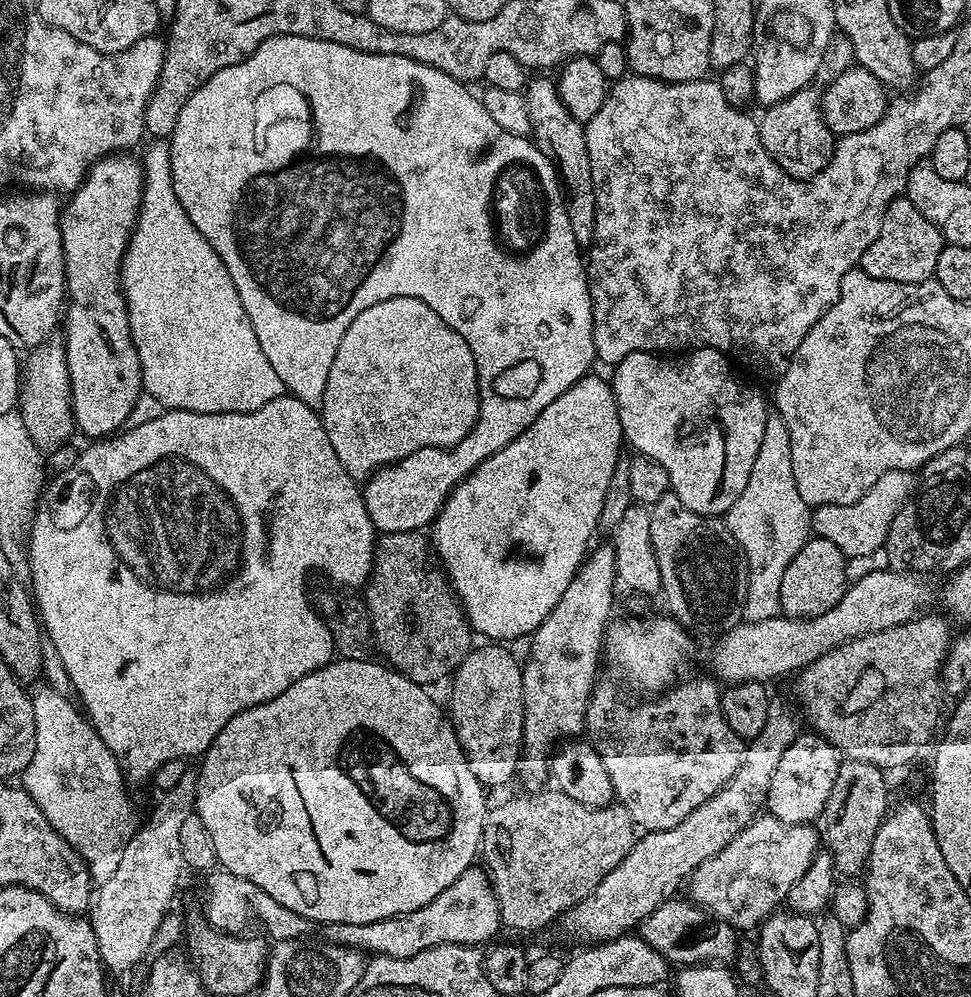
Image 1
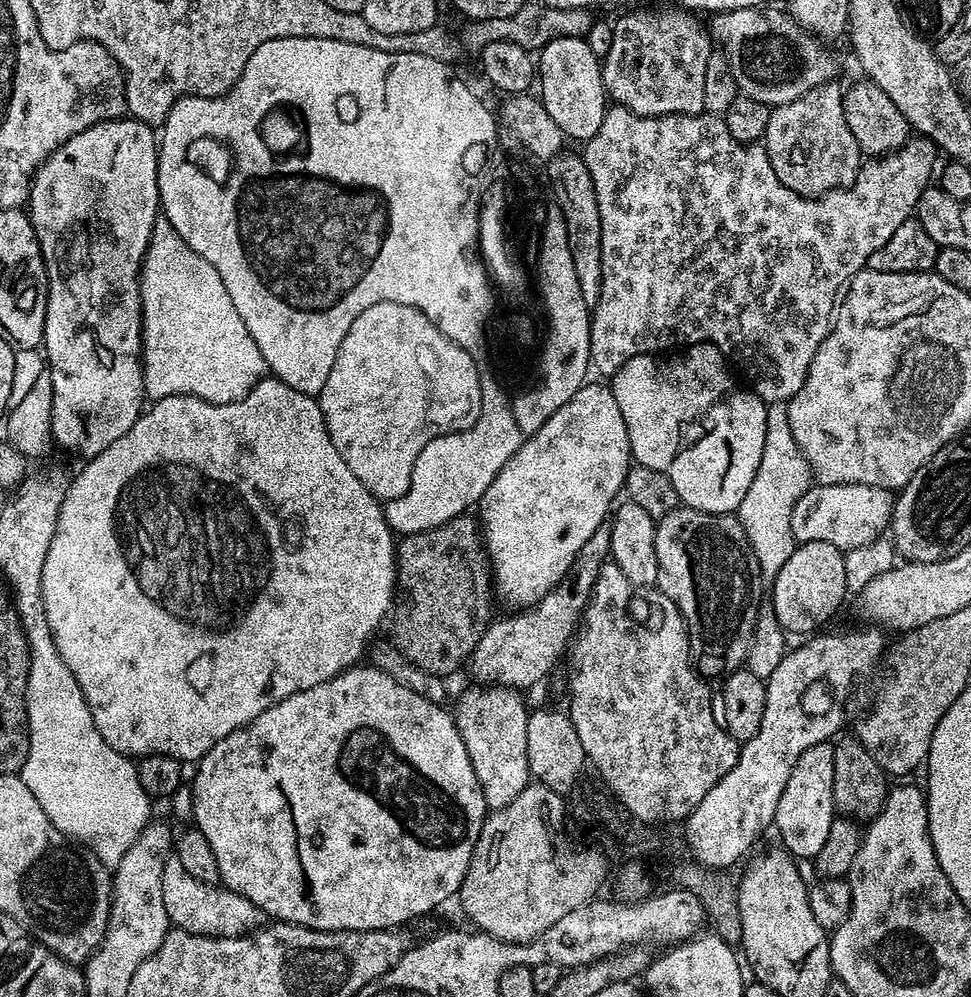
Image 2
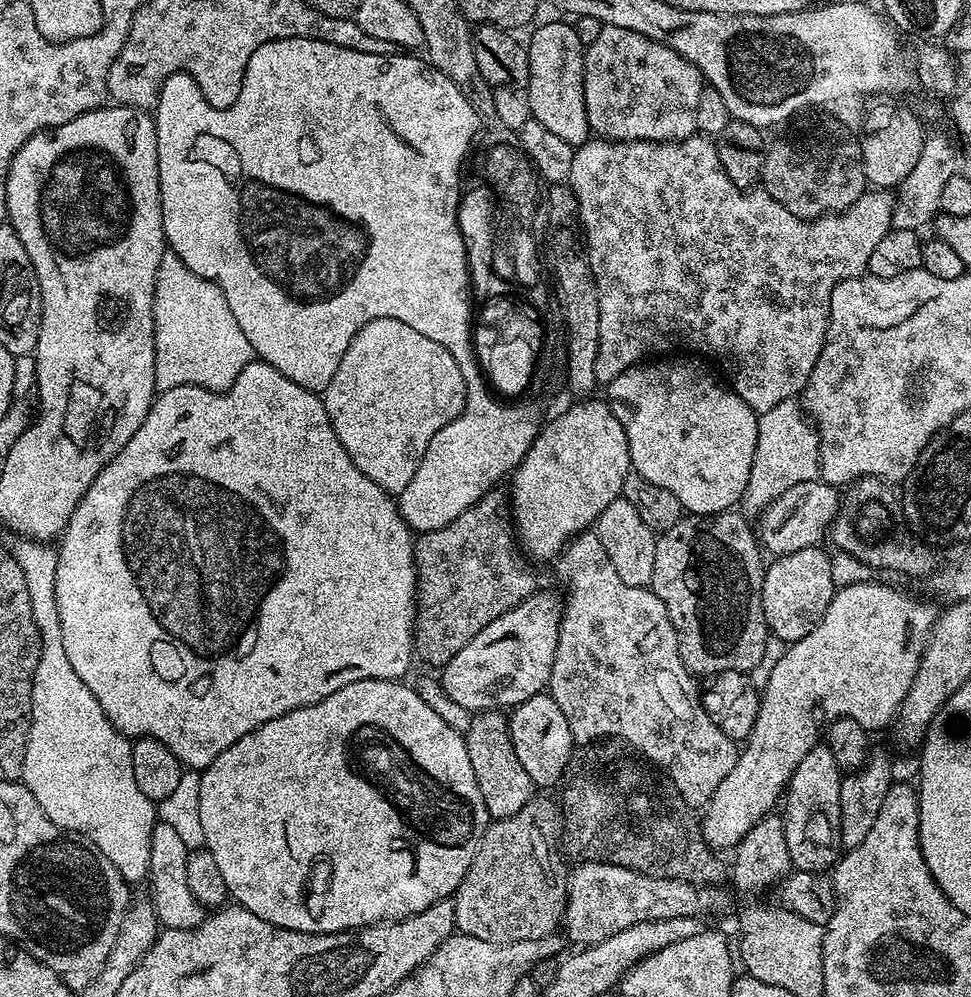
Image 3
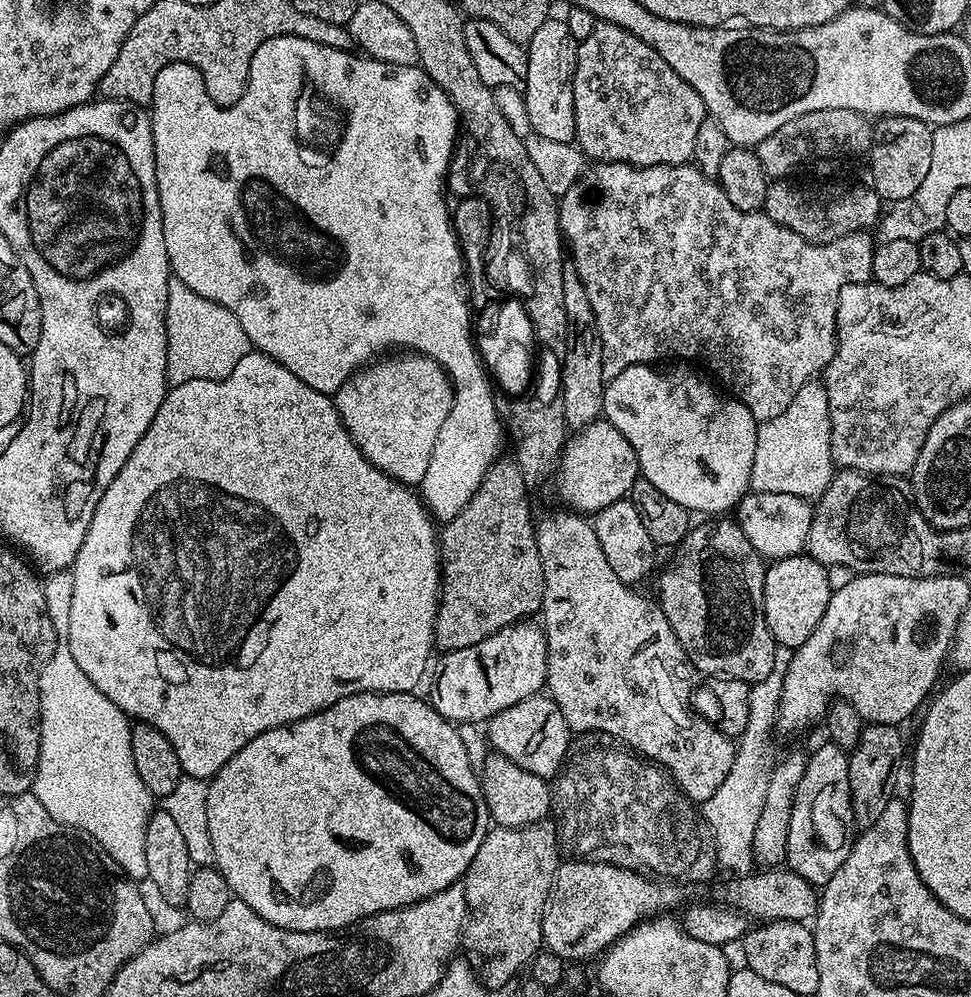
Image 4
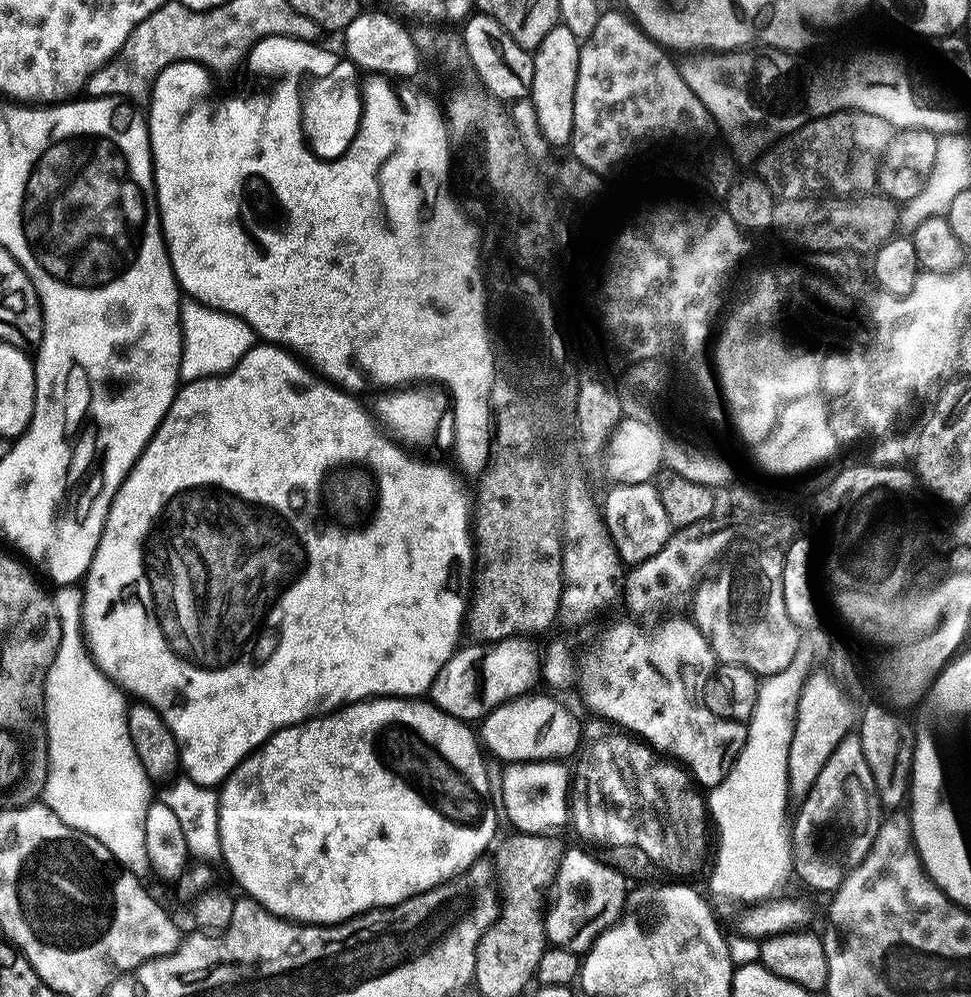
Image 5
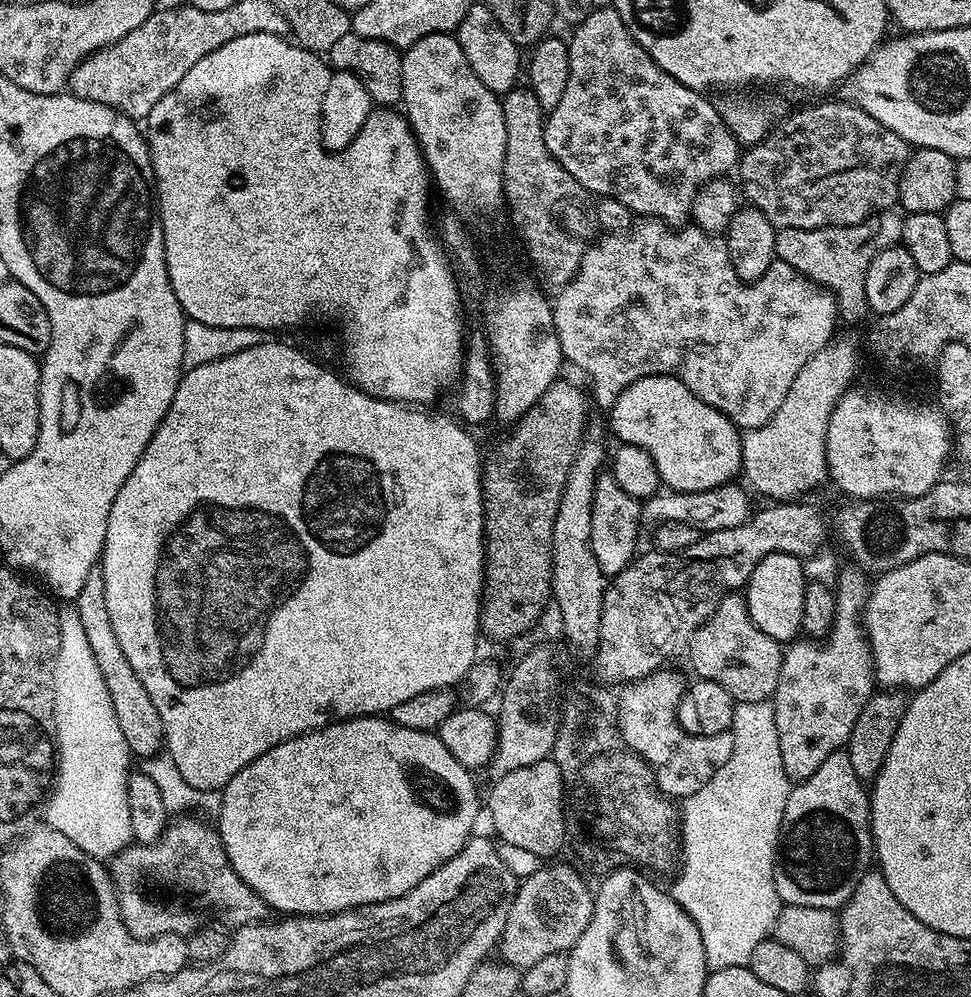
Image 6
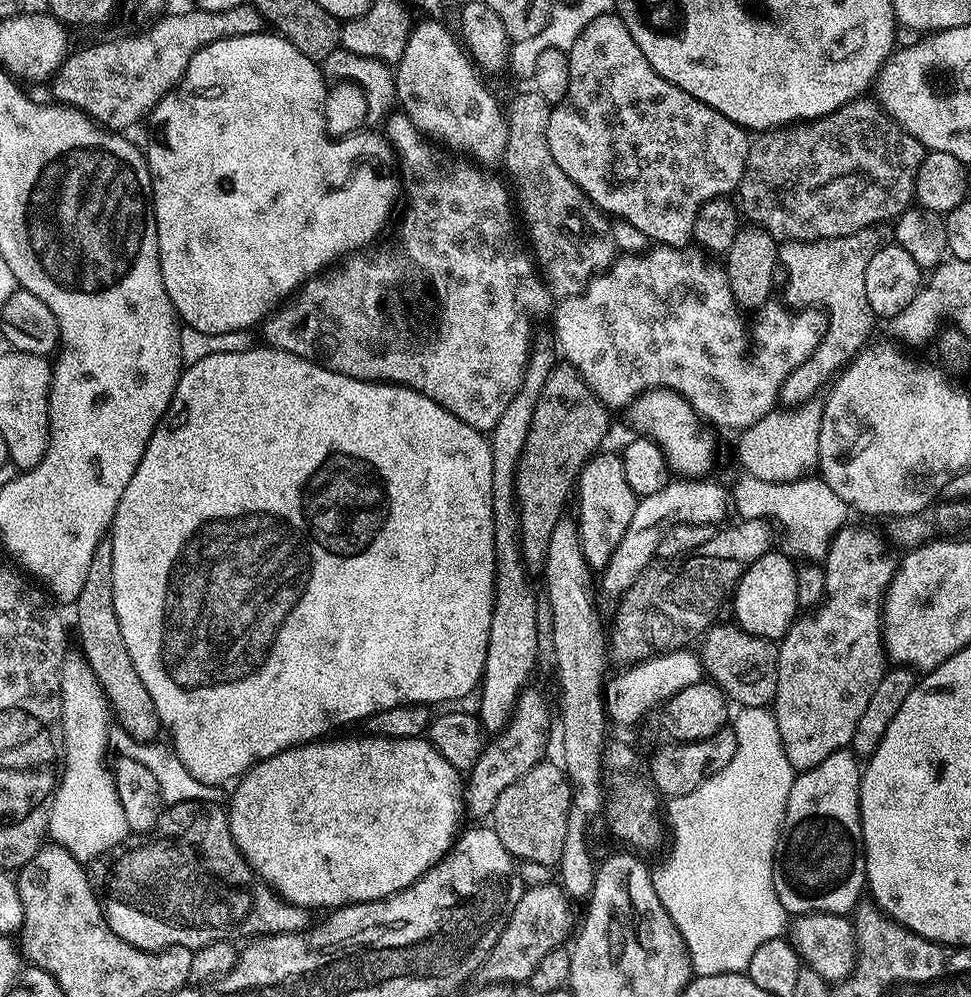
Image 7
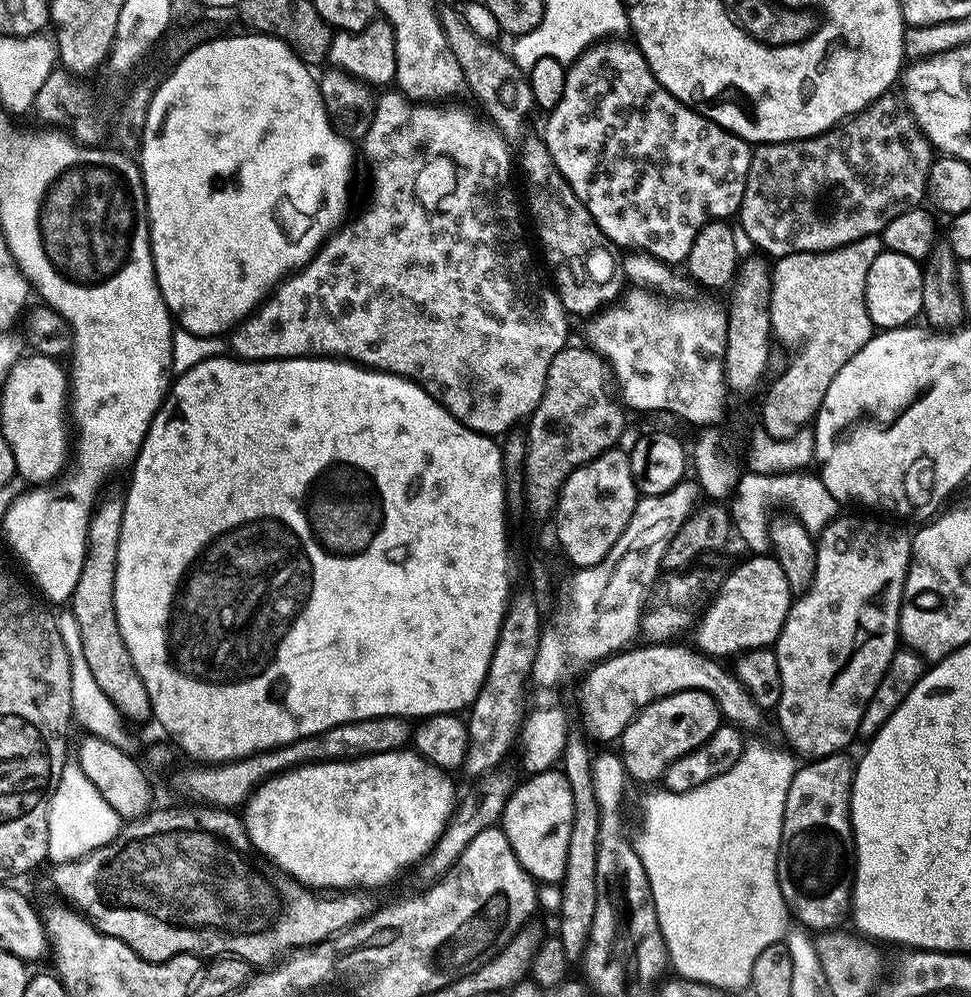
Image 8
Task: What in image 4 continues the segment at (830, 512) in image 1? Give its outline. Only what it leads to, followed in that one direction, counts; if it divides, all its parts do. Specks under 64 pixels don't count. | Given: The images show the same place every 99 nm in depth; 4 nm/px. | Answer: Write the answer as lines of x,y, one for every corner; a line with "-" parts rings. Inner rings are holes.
749,491
736,505
734,519
740,525
742,534
750,538
750,546
754,546
765,561
771,562
798,556
805,551
813,511
813,505
803,496

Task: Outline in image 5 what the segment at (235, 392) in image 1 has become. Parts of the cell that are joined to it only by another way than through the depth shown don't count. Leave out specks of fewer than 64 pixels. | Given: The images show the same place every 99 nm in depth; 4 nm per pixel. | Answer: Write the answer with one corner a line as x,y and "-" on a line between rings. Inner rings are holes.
191,298
185,299
180,305
180,329
184,335
180,378
184,382
224,375
253,348
258,340
256,331
245,320
228,316
214,308
205,308

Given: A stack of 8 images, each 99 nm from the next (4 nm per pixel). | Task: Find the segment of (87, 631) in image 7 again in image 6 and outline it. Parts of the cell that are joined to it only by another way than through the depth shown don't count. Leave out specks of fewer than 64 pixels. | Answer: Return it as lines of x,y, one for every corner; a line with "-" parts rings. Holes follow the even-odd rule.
97,566
86,574
86,582
82,582
82,590
78,590
78,598
74,602
76,613
82,618
86,638
90,641
90,650
94,650
94,658
98,668
106,678
106,690
110,690
110,702
114,706
114,714
118,718
118,726
122,729
122,738
126,738
126,746
133,757
145,758
158,756
165,747
162,718
158,718
158,710
146,694
146,686
138,682
138,674
134,674
134,666
122,654
122,646
118,646
118,636
114,634
114,624
110,622
110,610
106,607
106,578
103,567

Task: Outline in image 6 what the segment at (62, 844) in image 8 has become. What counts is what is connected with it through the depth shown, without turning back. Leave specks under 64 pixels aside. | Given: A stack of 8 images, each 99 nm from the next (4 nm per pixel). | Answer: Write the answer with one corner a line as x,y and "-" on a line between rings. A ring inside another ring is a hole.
72,606
61,607
59,614
60,645
54,666
54,743
58,749
58,767
54,772
54,787
46,800
46,824
47,827
66,834
66,838
70,838
70,842
74,842
74,846
78,846
86,854
97,858
111,858
134,840
130,806
127,805
130,753
126,738
122,738
122,729
118,726
114,706
110,702
110,690
106,690
106,678
98,668
94,650
90,650
90,641
86,638
82,618

